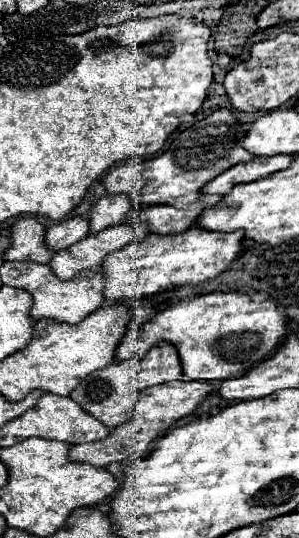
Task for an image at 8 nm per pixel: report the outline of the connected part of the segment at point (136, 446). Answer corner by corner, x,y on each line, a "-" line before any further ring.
171,381
171,383
149,387
147,391
139,393
133,419
115,427
111,435
103,441
73,445
69,451
69,459
79,463
99,465
99,467
107,467
109,463
115,463
115,461
139,459
153,445
153,441
163,435
163,431
167,431
175,421
183,419
193,409
197,409
197,405
201,405
211,393
213,393
213,385
207,381

